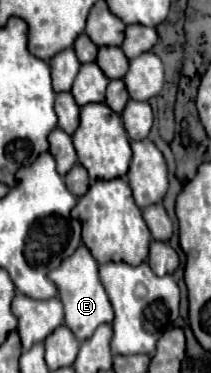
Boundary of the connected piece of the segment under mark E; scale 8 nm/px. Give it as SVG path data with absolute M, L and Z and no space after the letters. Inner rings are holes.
M79 246L71 256L67 256L67 260L63 260L63 264L59 264L59 268L51 270L47 274L47 278L59 290L59 298L65 306L65 326L71 328L71 332L75 334L75 338L79 342L87 340L99 324L113 322L113 308L111 308L111 302L105 294L105 288L99 280L97 262L85 246Z

